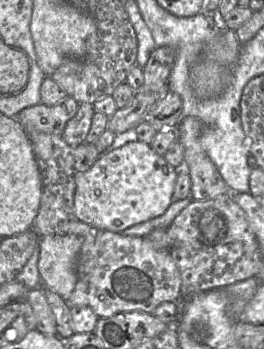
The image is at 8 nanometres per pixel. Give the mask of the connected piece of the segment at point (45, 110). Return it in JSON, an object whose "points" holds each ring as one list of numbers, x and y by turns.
{"points":[[68,96,54,106,42,103,30,106,23,109,16,118,28,136,30,132,62,135,67,122,76,115,79,105,74,98]]}

